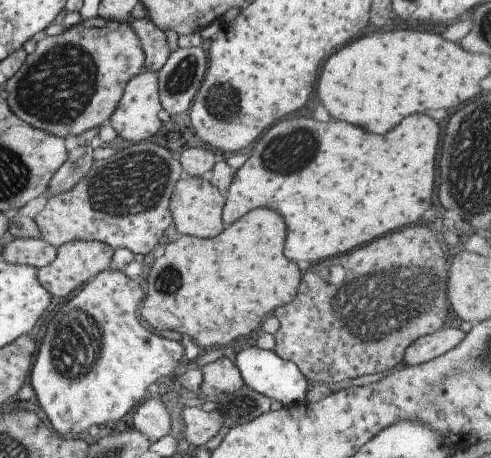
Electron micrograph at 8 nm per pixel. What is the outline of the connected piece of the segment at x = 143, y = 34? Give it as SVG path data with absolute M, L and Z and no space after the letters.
M144 19L133 20L130 27L140 41L140 47L144 54L143 69L148 72L157 72L171 53L164 32L151 21Z

